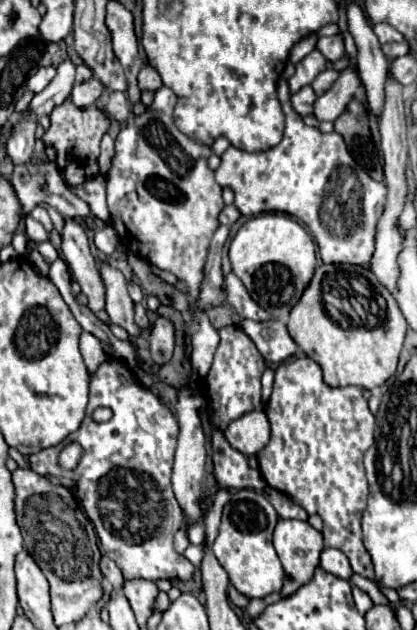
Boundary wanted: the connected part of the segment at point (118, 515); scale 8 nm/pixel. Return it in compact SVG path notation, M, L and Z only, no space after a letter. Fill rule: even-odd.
M106 359L96 375L90 379L90 401L86 417L78 431L68 435L56 447L48 447L28 457L30 467L40 475L74 479L76 493L84 505L86 515L96 527L102 555L114 559L124 579L180 579L192 577L194 565L178 555L172 547L174 533L182 527L180 505L172 495L172 455L176 449L178 423L170 409L146 387L142 387L132 369L118 359ZM96 407L110 407L112 419L94 423L92 411ZM72 441L84 447L84 455L76 469L64 471L58 467L58 453ZM136 471L136 473L118 473Z

